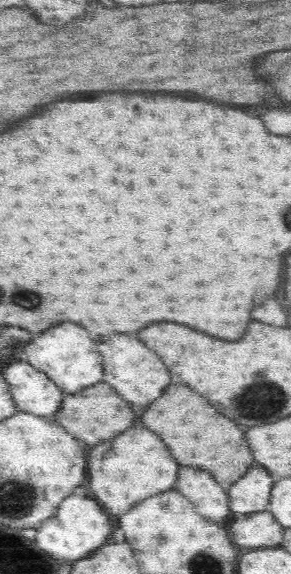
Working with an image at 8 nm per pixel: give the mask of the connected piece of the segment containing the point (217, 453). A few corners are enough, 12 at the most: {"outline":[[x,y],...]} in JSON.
{"outline":[[183,383],[138,423],[226,489],[256,463],[237,424]]}

